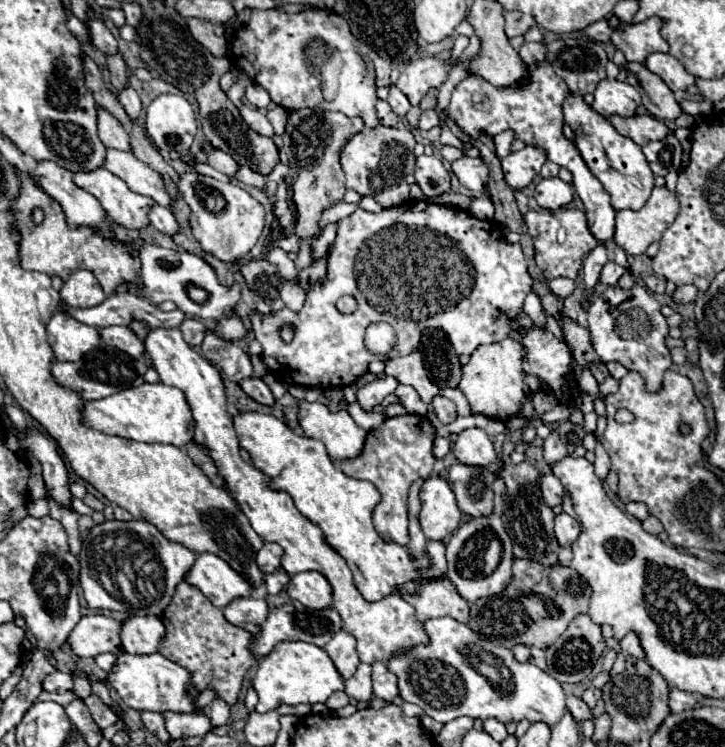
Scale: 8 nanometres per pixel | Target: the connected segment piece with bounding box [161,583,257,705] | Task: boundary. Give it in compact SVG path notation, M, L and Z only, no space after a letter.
M189 583L177 585L177 595L163 613L163 623L167 637L161 641L161 655L191 671L195 693L205 687L213 687L217 695L233 705L237 701L243 677L257 663L249 651L251 635L241 627L231 625L223 617L223 611L213 607L213 603L209 603L209 599Z

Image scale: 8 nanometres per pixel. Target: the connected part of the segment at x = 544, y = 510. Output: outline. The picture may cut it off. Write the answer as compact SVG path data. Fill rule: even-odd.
M505 463L501 469L501 479L505 483L505 505L507 509L503 509L503 523L505 529L509 533L509 537L513 539L513 555L521 557L521 559L533 559L545 565L553 565L557 563L557 553L559 553L559 543L555 539L553 533L553 519L555 513L553 509L545 503L543 493L541 493L541 473L533 463L519 463L519 465L511 465Z

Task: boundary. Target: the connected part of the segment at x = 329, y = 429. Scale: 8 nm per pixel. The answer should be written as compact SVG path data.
M291 385L289 387L289 393L299 399L299 411L297 411L297 417L299 417L299 425L303 427L305 435L311 437L311 439L317 439L321 441L325 447L327 447L327 453L331 459L349 459L353 455L359 455L361 453L361 447L365 443L365 437L367 437L367 431L363 431L355 421L353 417L349 415L347 409L341 409L337 413L329 411L329 407L325 403L309 403L305 399L305 387L301 385Z

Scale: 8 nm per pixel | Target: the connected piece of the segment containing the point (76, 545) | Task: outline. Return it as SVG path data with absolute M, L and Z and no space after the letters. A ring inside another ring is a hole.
M49 499L50 516L54 519L59 519L63 523L65 531L68 535L68 543L71 553L79 557L81 553L81 539L79 539L78 519L79 514L71 509L62 508L59 505L55 505L51 499Z

